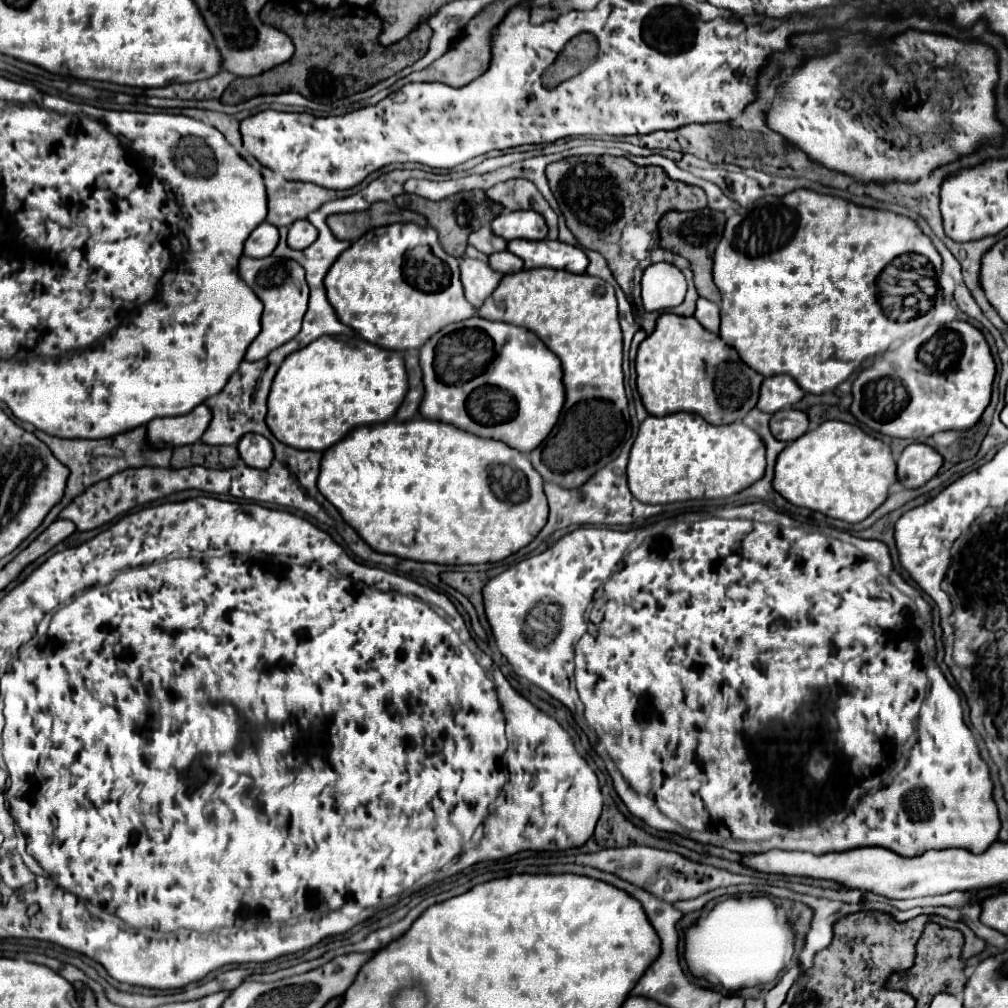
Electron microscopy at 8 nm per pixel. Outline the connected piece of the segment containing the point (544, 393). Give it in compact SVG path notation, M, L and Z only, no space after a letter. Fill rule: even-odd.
M478 315L452 323L420 347L419 364L424 384L422 417L504 441L524 453L530 453L542 443L564 405L558 357L530 329L510 323L486 321ZM488 367L490 377L476 377L488 371ZM474 393L480 395L470 401ZM466 401L472 417L466 411Z

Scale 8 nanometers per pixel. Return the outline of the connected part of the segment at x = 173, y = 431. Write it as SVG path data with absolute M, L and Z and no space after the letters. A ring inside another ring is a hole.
M200 405L188 415L178 415L178 417L164 417L164 419L154 419L148 423L148 441L154 445L188 445L196 443L202 433L208 429L208 423L212 419L210 407Z

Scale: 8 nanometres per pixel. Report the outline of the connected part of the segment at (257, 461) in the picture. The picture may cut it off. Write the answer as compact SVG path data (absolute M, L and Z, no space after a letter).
M248 433L238 441L238 453L242 457L242 461L248 467L256 467L256 469L266 469L274 457L272 453L272 443L256 433Z

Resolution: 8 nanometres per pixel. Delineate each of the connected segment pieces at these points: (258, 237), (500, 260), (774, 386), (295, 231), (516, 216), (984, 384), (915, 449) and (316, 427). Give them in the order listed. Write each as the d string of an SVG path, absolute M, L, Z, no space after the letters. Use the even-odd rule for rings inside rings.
M264 221L246 239L246 243L244 243L244 255L256 257L256 259L268 257L268 255L272 255L272 251L276 249L276 245L278 245L278 229Z
M510 251L492 253L492 255L488 257L488 265L492 267L492 271L500 271L502 275L522 271L522 259L516 257L516 255L512 255Z
M774 375L764 379L756 407L764 413L776 413L784 407L798 403L802 397L804 391L796 385L796 381L790 375Z
M300 219L300 221L294 221L290 227L288 245L292 249L306 249L316 241L316 237L318 237L316 227L308 219Z
M514 211L502 213L492 221L492 233L506 239L524 239L524 237L546 237L548 227L544 217L536 211Z
M952 321L946 325L928 325L920 335L904 341L898 349L886 351L876 357L874 363L860 371L852 383L852 405L850 413L872 431L898 437L898 439L926 439L938 431L972 429L982 417L990 403L992 381L996 375L996 365L990 347L980 329L966 321Z
M912 443L902 451L896 465L898 465L898 481L906 489L918 489L938 473L942 457L924 443Z
M324 335L280 365L268 395L266 423L284 445L326 451L360 425L392 419L406 391L404 353L382 349L356 335Z

